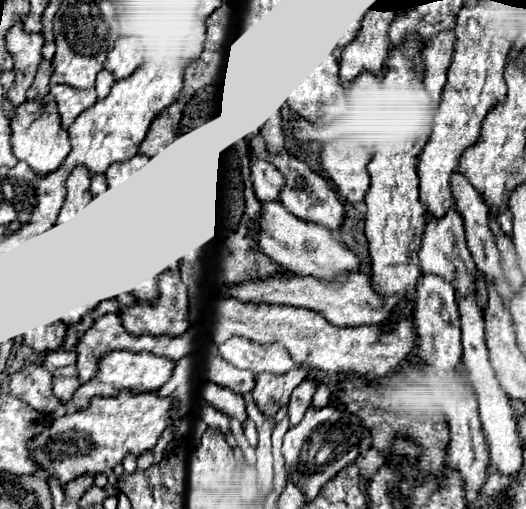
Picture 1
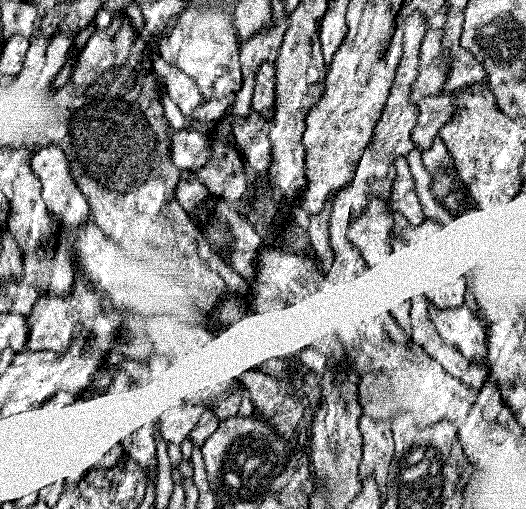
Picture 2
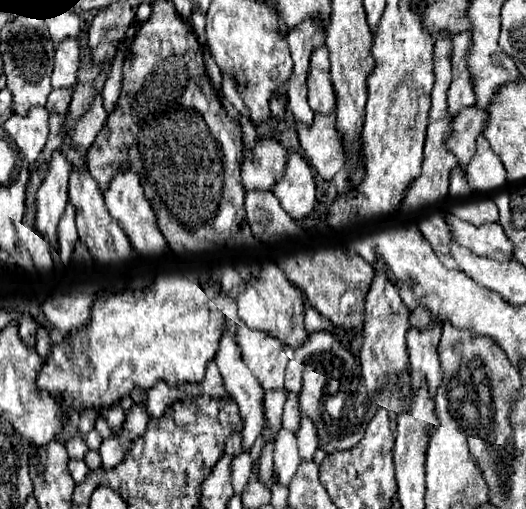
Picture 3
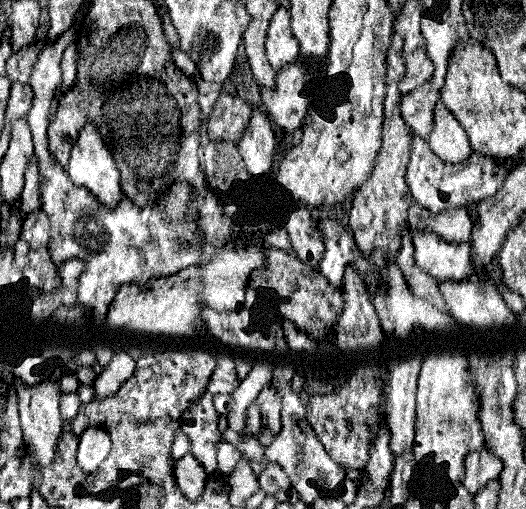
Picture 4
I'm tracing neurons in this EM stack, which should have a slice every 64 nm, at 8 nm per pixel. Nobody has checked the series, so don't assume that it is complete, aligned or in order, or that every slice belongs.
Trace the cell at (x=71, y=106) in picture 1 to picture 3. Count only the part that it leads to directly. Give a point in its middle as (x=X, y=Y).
(x=30, y=131)

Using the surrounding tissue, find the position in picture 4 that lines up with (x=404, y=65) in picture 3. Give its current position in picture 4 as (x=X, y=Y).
(x=363, y=26)

